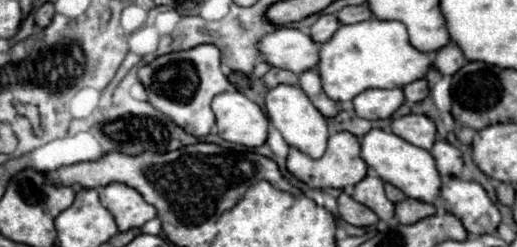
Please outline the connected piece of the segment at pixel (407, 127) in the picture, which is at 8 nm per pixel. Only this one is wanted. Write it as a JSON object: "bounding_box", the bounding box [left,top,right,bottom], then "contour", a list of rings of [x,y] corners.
{"bounding_box":[391,113,437,149],"contour":[[[413,113],[393,119],[391,131],[421,149],[431,149],[435,143],[435,135],[437,135],[435,123],[429,117],[413,115]]]}

